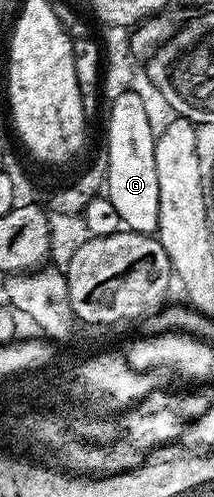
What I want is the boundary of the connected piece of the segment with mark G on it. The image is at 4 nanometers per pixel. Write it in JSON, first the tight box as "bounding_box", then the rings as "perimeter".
{"bounding_box":[106,89,158,234],"perimeter":[[[136,89],[128,90],[107,104],[108,107],[108,175],[106,197],[127,230],[140,234],[157,234],[158,165],[154,165],[157,132],[152,131],[148,107]]]}

